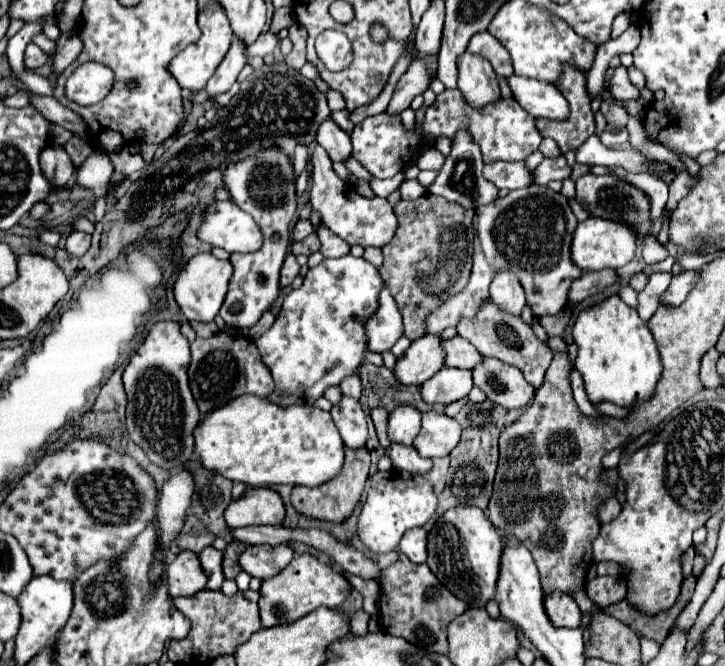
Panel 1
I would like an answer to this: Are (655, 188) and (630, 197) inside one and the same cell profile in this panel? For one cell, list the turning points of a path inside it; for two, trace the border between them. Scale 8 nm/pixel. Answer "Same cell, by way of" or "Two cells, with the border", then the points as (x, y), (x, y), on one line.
Two cells, with the border (629, 183), (637, 188), (641, 188), (641, 190), (643, 190), (643, 192), (645, 192), (649, 196), (649, 199), (651, 200), (650, 220), (652, 226)

